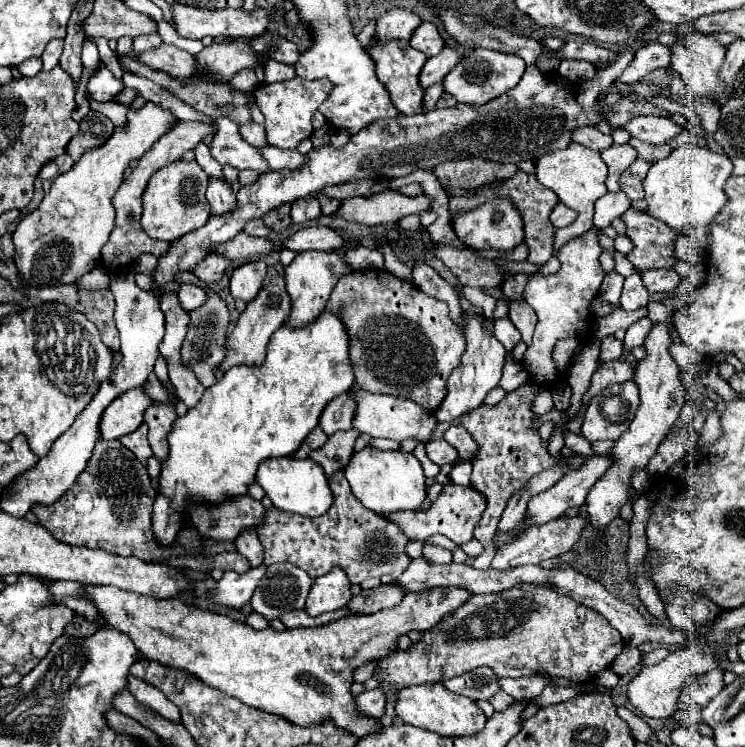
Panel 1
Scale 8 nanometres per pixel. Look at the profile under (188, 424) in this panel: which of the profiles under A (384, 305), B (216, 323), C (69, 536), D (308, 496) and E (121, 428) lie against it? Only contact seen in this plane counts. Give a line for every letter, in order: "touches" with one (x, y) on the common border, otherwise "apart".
A: touches (347, 343)
B: touches (212, 384)
C: touches (152, 530)
D: touches (267, 459)
E: apart

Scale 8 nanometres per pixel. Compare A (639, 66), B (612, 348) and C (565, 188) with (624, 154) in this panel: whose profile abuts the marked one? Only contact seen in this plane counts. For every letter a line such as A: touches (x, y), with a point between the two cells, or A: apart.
A: apart
B: apart
C: touches (607, 171)

